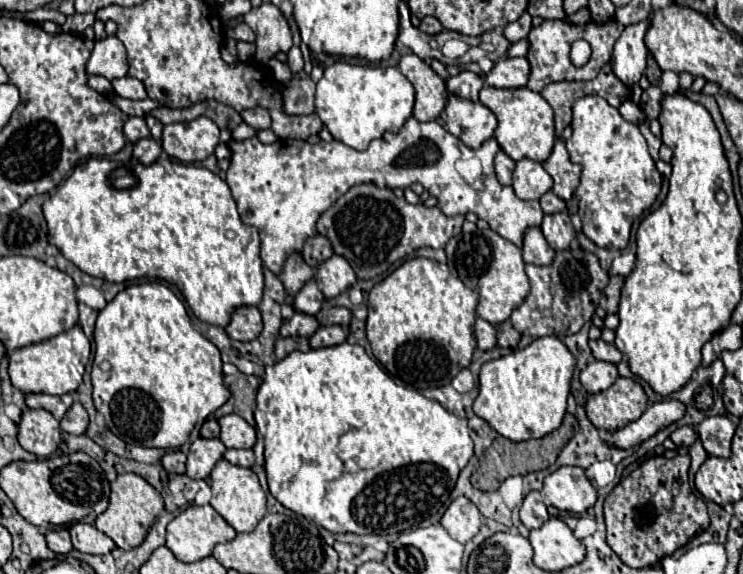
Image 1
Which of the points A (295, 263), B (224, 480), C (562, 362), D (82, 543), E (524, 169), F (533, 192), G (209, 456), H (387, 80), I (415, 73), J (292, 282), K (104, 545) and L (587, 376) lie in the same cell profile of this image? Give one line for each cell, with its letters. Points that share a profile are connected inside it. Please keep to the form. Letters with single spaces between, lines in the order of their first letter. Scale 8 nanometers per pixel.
A J
B
C
D K
E F
G
H
I
L

